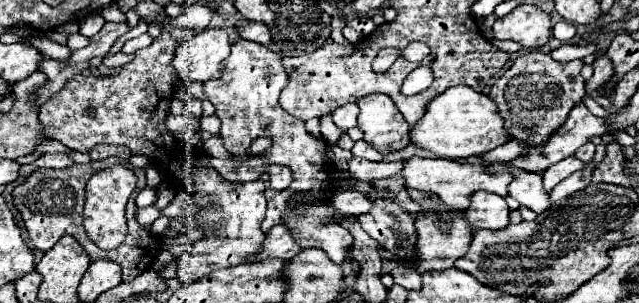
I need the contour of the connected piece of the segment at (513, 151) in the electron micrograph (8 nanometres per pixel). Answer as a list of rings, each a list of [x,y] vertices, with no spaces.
[[[511,139],[509,143],[505,143],[505,145],[501,145],[501,147],[493,149],[493,151],[489,151],[489,155],[485,155],[485,159],[493,159],[495,163],[497,163],[497,161],[515,159],[515,157],[519,157],[519,155],[525,153],[525,147],[527,147],[525,143],[521,143],[521,141],[517,141],[517,139]]]

